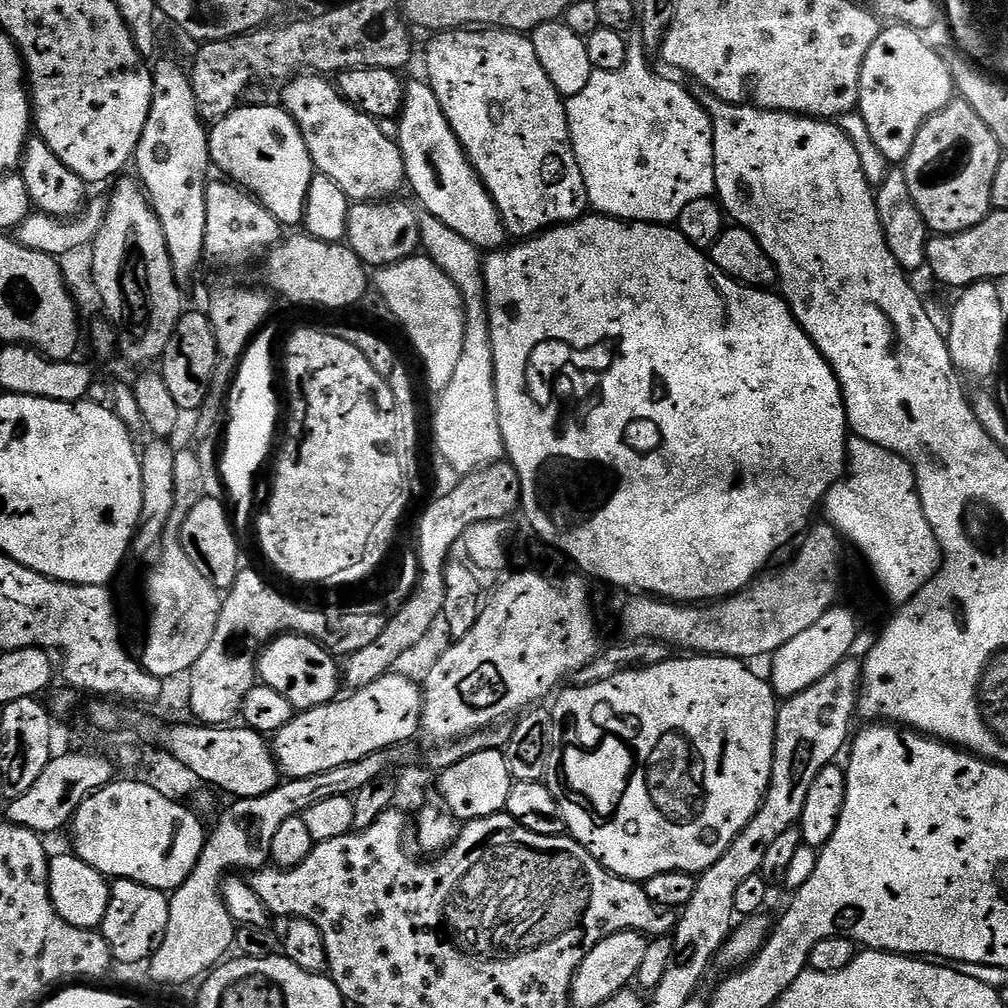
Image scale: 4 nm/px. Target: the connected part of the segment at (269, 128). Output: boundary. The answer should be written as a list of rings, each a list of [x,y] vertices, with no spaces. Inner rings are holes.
[[[281,105],[276,106],[238,106],[230,114],[215,121],[209,129],[208,149],[213,167],[216,167],[227,179],[239,184],[260,201],[283,227],[300,226],[304,219],[304,209],[311,180],[316,175],[309,148],[302,138],[301,128],[288,111]]]

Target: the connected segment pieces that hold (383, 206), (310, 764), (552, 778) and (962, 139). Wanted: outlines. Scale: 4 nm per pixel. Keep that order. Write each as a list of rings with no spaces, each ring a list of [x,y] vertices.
[[[399,200],[358,202],[348,209],[345,239],[352,252],[370,268],[396,264],[420,246],[419,215]]]
[[[393,670],[365,688],[355,689],[353,696],[345,695],[317,708],[297,711],[282,730],[274,733],[276,763],[281,773],[294,780],[310,778],[310,774],[358,762],[383,748],[407,745],[408,739],[421,731],[424,698],[421,685],[408,676],[399,676],[398,672]]]
[[[688,654],[685,660],[673,658],[658,666],[636,668],[633,672],[614,674],[606,682],[591,684],[585,688],[568,686],[568,689],[550,704],[554,722],[554,746],[550,750],[548,765],[544,771],[543,783],[547,784],[562,818],[567,835],[581,844],[601,864],[607,872],[621,876],[623,880],[643,882],[654,878],[654,874],[667,872],[704,872],[738,838],[738,834],[748,825],[750,818],[760,808],[772,781],[772,757],[776,754],[776,714],[778,697],[771,683],[751,672],[749,665],[739,658],[730,656],[710,656]]]
[[[954,98],[919,130],[902,165],[910,196],[929,231],[952,235],[973,228],[992,210],[991,187],[1004,155],[996,136],[969,102]]]

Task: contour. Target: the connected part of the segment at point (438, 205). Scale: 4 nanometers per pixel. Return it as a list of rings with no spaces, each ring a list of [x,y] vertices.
[[[427,79],[405,83],[404,100],[395,124],[394,139],[402,154],[404,178],[407,187],[412,187],[413,194],[420,199],[423,211],[450,226],[454,234],[462,234],[466,242],[478,249],[499,250],[505,247],[507,240],[504,239],[509,239],[510,233],[504,226],[504,220],[480,181],[480,175],[468,161],[468,155],[464,153],[450,122],[446,122],[438,94],[434,94]]]

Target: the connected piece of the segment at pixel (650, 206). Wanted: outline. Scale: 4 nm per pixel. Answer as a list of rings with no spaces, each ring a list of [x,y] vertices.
[[[639,38],[628,40],[628,53],[626,63],[622,70],[602,70],[593,71],[590,82],[586,82],[586,87],[582,89],[582,94],[574,94],[567,101],[568,123],[566,131],[568,139],[572,141],[572,149],[578,158],[578,166],[582,170],[582,178],[586,186],[588,203],[593,213],[601,216],[613,216],[615,220],[627,220],[637,224],[662,224],[672,226],[679,221],[682,210],[690,206],[690,202],[707,200],[715,193],[716,179],[714,178],[714,130],[712,129],[712,119],[708,116],[707,110],[701,106],[699,100],[691,91],[687,92],[680,84],[675,84],[672,80],[667,80],[664,76],[659,76],[654,69],[648,65],[648,57]]]

